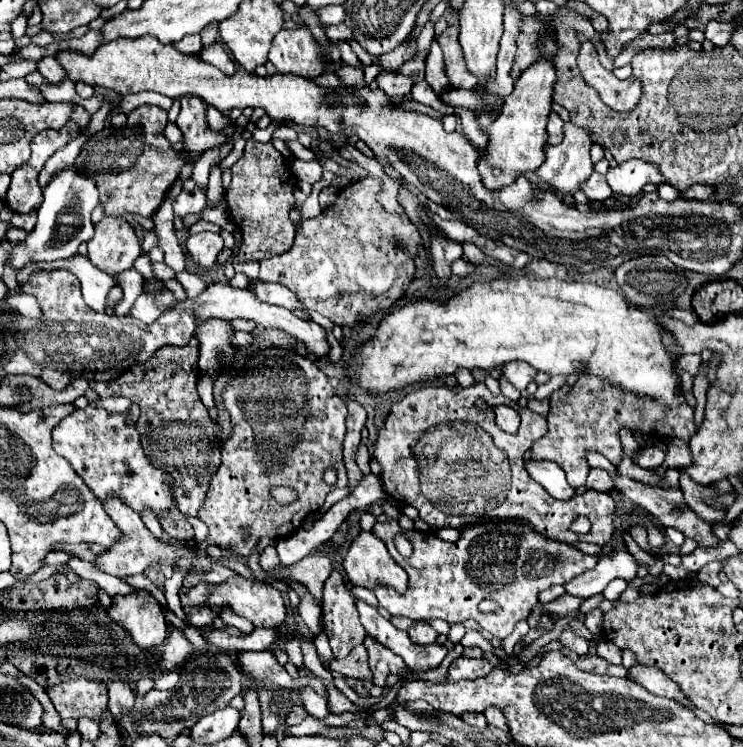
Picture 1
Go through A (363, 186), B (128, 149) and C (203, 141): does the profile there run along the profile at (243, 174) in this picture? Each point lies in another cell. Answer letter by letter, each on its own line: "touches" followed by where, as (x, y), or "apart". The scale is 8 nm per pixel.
A: touches (283, 252)
B: apart
C: apart

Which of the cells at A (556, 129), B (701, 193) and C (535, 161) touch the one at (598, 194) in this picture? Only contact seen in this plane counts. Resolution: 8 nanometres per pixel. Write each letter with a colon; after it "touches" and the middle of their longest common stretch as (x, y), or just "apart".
A: apart
B: apart
C: apart

